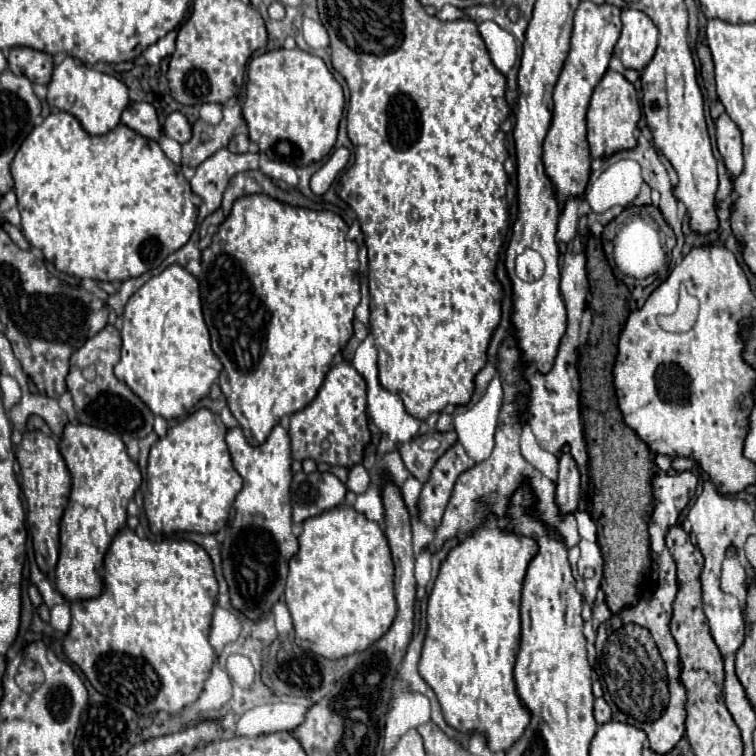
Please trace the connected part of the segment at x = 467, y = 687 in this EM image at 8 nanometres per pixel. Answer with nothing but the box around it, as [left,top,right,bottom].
[419,514,537,752]

